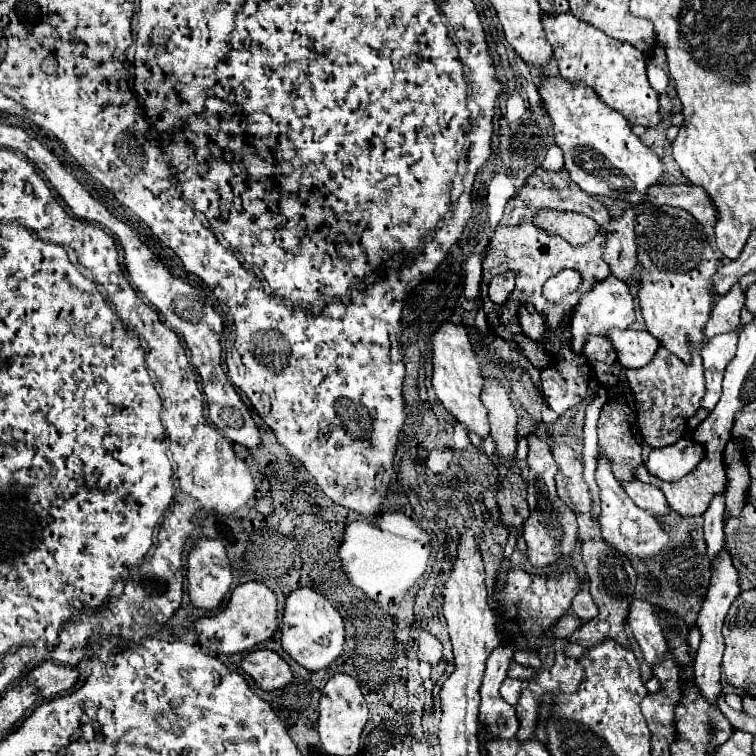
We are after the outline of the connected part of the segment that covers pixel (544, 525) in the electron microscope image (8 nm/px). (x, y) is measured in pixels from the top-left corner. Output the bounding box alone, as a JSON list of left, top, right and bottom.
[523,435,577,567]

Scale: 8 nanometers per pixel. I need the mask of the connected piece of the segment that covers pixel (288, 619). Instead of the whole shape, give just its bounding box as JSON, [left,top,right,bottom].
[279,587,345,671]

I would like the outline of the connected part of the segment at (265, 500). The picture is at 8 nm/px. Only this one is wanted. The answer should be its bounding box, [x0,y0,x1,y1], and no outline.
[253,493,273,517]

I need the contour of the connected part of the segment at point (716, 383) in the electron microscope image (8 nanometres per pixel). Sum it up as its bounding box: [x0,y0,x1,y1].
[701,307,755,411]

